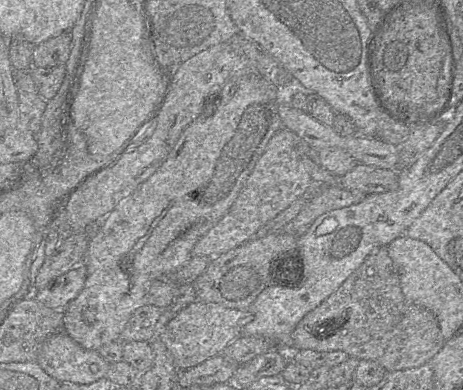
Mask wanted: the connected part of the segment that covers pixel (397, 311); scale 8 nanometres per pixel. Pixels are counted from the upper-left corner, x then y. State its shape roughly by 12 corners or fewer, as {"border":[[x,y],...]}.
{"border":[[387,246],[300,320],[290,347],[239,336],[241,365],[272,349],[343,351],[390,372],[445,341],[404,297]]}

